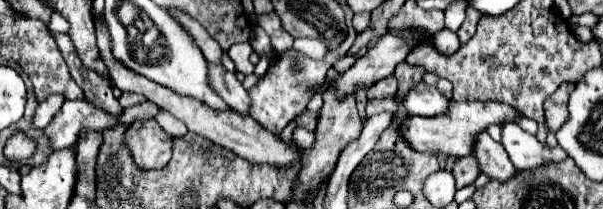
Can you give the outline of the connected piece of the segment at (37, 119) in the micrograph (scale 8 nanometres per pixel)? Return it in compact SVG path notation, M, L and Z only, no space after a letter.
M53 94L45 102L41 102L33 116L33 128L45 128L49 124L49 118L53 118L53 114L61 108L61 102L65 102L65 98L57 96L57 94Z

